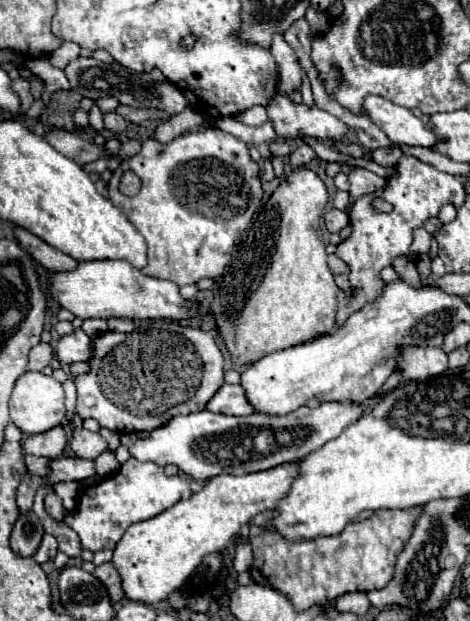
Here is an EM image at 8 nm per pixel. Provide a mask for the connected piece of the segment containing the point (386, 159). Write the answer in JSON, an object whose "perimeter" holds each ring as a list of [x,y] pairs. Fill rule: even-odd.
{"perimeter":[[[390,145],[390,147],[386,147],[386,149],[374,149],[374,151],[372,151],[372,159],[374,159],[378,165],[382,165],[382,167],[392,167],[392,165],[396,165],[402,155],[404,155],[404,153],[402,153],[402,149],[400,149],[398,145]]]}

